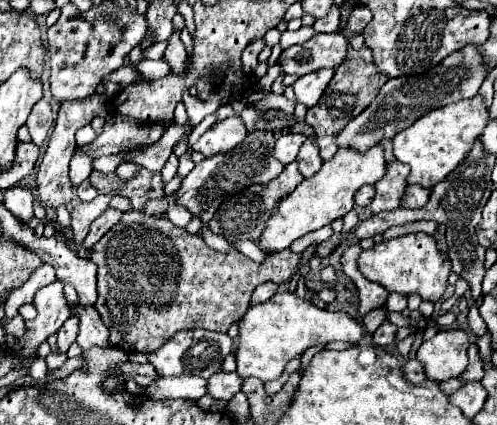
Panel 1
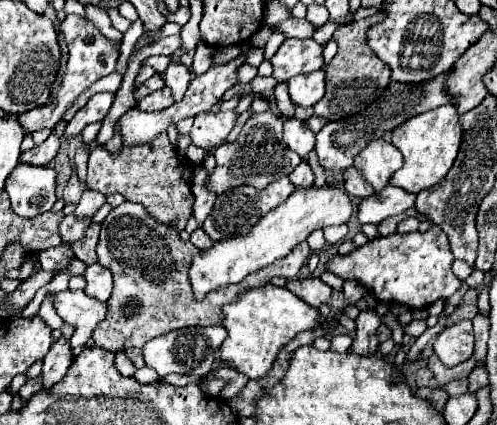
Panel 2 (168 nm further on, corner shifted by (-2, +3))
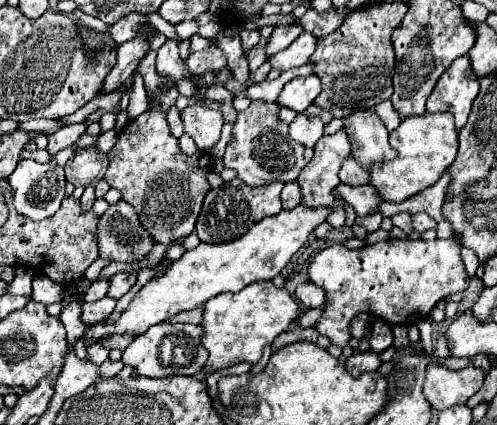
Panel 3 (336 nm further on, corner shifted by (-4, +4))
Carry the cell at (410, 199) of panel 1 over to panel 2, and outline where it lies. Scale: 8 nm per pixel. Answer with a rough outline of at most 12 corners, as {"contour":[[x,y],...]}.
{"contour":[[386,185],[358,205],[360,223],[380,223],[414,207],[416,195]]}

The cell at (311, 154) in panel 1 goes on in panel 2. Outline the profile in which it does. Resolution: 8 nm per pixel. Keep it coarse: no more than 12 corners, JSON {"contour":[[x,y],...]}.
{"contour":[[306,161],[288,175],[296,189],[314,185],[314,173]]}

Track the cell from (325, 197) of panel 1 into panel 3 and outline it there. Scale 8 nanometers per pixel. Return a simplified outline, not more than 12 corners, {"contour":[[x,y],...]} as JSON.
{"contour":[[298,204],[152,278],[106,334],[142,334],[222,292],[272,280],[326,222]]}

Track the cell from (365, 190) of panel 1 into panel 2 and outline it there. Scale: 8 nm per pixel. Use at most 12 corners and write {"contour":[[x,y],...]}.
{"contour":[[356,167],[342,171],[344,191],[352,197],[374,193]]}

